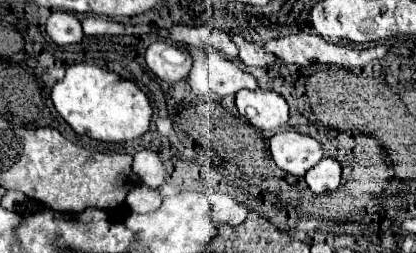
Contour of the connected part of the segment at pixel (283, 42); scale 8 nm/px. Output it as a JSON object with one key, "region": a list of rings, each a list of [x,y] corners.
{"region":[[[288,35],[280,39],[272,39],[264,45],[268,53],[274,53],[282,63],[294,63],[298,67],[306,67],[310,63],[324,63],[324,65],[338,65],[346,69],[360,69],[374,59],[384,57],[386,47],[372,47],[372,49],[352,49],[342,45],[332,45],[324,41],[320,35]]]}

